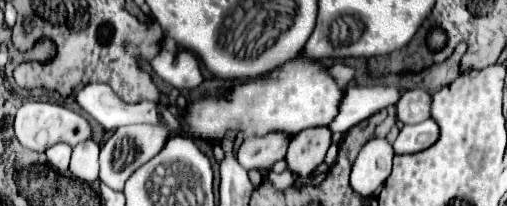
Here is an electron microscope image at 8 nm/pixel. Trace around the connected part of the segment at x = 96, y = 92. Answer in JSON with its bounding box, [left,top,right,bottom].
[76,84,160,130]

